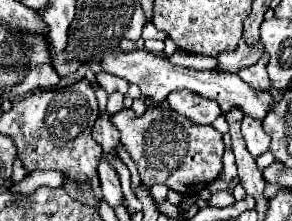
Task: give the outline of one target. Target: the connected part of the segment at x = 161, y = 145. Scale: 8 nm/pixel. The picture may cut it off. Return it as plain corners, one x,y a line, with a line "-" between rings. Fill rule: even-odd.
165,105
149,107
141,117
137,117
133,109
121,109
111,121
121,133
121,143
137,163
141,181
149,187
163,183
184,196
197,195
223,171
221,133
213,127
197,125

